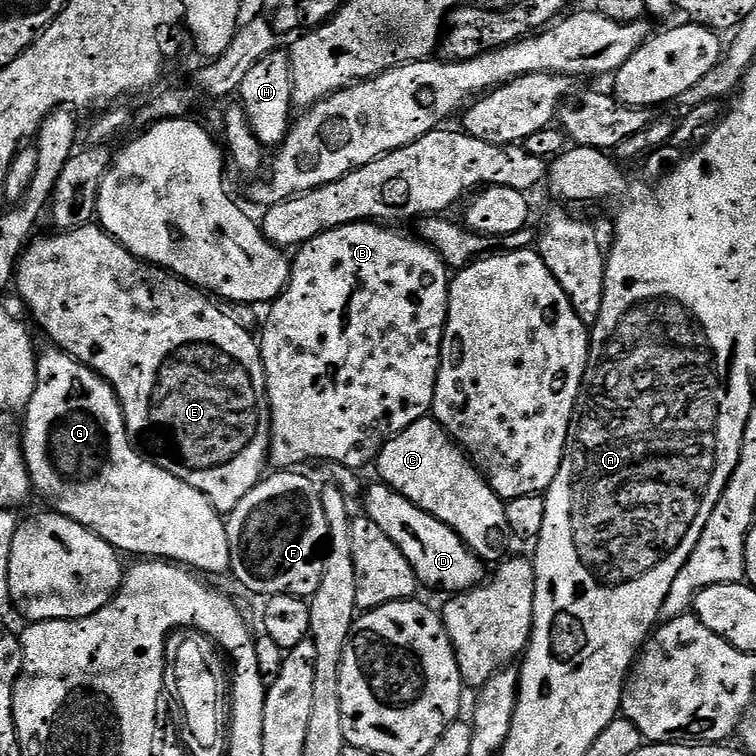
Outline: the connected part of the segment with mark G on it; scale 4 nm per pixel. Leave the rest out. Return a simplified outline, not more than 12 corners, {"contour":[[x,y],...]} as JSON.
{"contour":[[39,357],[24,460],[121,554],[220,576],[225,517],[133,445],[111,384]]}

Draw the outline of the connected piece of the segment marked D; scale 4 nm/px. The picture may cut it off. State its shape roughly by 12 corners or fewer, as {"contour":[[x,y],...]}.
{"contour":[[387,484],[363,515],[406,554],[423,587],[469,592],[485,561],[446,522]]}

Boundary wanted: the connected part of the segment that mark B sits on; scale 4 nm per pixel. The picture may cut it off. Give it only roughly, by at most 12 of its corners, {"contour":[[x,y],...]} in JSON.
{"contour":[[380,222],[300,245],[258,343],[280,470],[432,411],[450,269]]}

